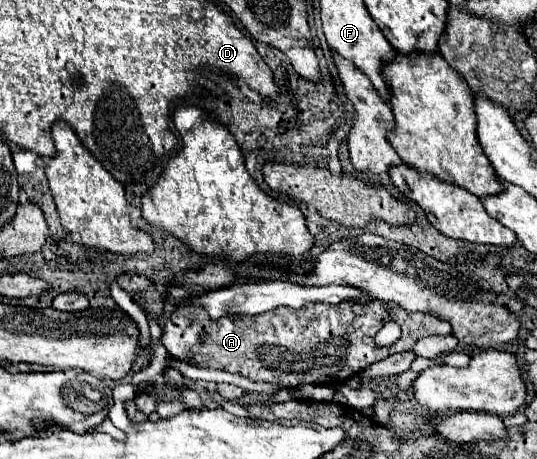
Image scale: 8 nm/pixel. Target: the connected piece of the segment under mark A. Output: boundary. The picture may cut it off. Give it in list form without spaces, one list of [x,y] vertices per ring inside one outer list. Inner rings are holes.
[[[340,302],[340,304],[312,304],[312,306],[302,306],[300,310],[294,308],[284,308],[278,306],[276,310],[256,314],[256,316],[240,316],[240,318],[224,318],[220,322],[212,322],[208,318],[206,310],[200,310],[200,306],[182,306],[172,312],[172,316],[166,320],[164,330],[162,330],[162,344],[166,346],[168,354],[180,362],[188,362],[192,366],[200,368],[218,368],[226,370],[232,374],[242,374],[250,380],[266,380],[274,382],[280,386],[296,386],[302,382],[308,384],[344,384],[350,376],[358,374],[362,368],[370,366],[372,362],[377,362],[395,353],[410,351],[414,348],[416,340],[422,336],[432,336],[432,334],[450,334],[450,324],[424,312],[408,312],[396,304],[390,302]],[[394,320],[402,328],[402,336],[388,348],[380,348],[374,342],[376,332],[386,324]]]

